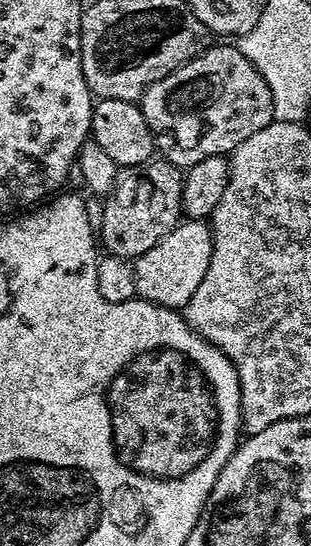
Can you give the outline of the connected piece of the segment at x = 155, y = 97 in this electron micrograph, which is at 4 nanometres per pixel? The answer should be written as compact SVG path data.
M212 45L193 61L161 77L161 81L149 85L143 91L141 106L145 125L149 125L155 138L156 152L180 169L197 165L197 161L205 161L205 157L230 156L231 152L237 149L237 145L241 145L241 141L253 137L253 133L265 129L265 125L273 121L273 97L269 93L269 85L265 85L265 77L257 73L255 66L235 45L231 47Z

